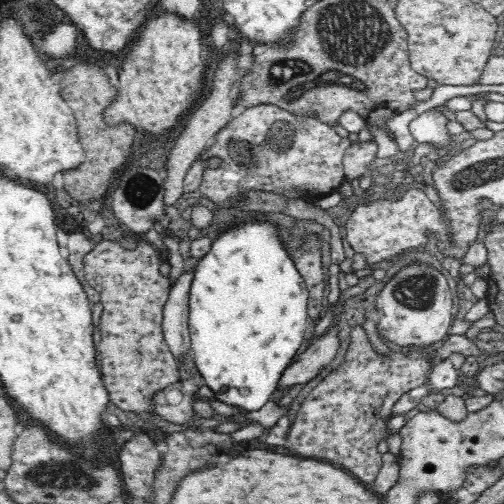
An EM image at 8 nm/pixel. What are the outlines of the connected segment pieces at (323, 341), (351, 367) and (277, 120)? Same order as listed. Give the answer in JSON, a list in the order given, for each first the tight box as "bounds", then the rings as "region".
[{"bounds":[276,328,338,391],"region":[[[329,328],[326,334],[312,340],[297,360],[284,368],[276,383],[276,389],[281,391],[312,380],[336,356],[338,345],[335,330]]]},{"bounds":[288,324,430,484],"region":[[[360,324],[350,327],[350,338],[350,346],[348,346],[344,361],[337,370],[318,383],[310,395],[304,399],[293,425],[290,426],[288,436],[290,436],[292,448],[298,454],[306,458],[328,460],[330,464],[336,464],[338,468],[344,468],[346,472],[350,472],[362,484],[370,484],[376,480],[382,468],[382,454],[378,452],[376,445],[382,438],[387,437],[386,422],[391,418],[392,404],[399,396],[423,384],[430,362],[422,359],[414,351],[407,355],[392,352],[389,359],[381,359],[374,353]]]},{"bounds":[197,104,352,207],"region":[[[255,104],[252,108],[238,110],[198,156],[197,160],[208,160],[212,156],[223,159],[223,165],[217,170],[204,167],[198,190],[216,204],[226,207],[230,207],[228,200],[232,196],[247,189],[298,197],[288,192],[298,187],[307,192],[301,198],[327,195],[336,192],[345,180],[342,160],[350,146],[352,142],[338,136],[318,116],[297,116],[276,105]]]}]

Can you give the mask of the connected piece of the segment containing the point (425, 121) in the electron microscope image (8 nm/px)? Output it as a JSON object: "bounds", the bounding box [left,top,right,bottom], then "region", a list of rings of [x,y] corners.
{"bounds":[409,108,450,152],"region":[[[435,108],[424,112],[409,124],[414,140],[421,143],[438,145],[438,152],[449,147],[450,134],[446,129],[448,120],[444,114],[436,113]]]}

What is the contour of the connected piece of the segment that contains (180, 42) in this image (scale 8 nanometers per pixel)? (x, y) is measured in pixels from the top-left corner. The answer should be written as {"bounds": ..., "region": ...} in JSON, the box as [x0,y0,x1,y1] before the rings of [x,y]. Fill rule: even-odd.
{"bounds":[104,10,202,132],"region":[[[162,10],[144,22],[136,40],[126,48],[118,70],[118,92],[104,110],[107,124],[130,124],[134,130],[168,132],[196,102],[202,88],[202,32],[192,18]]]}

